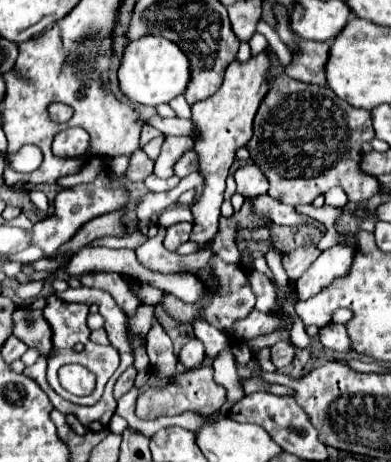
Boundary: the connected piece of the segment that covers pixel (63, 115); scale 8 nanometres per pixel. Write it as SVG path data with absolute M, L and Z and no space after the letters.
M54 102L48 107L49 117L51 117L51 121L55 121L55 123L67 123L69 119L71 119L71 115L73 115L73 111L71 111L71 107L67 107L65 103Z

